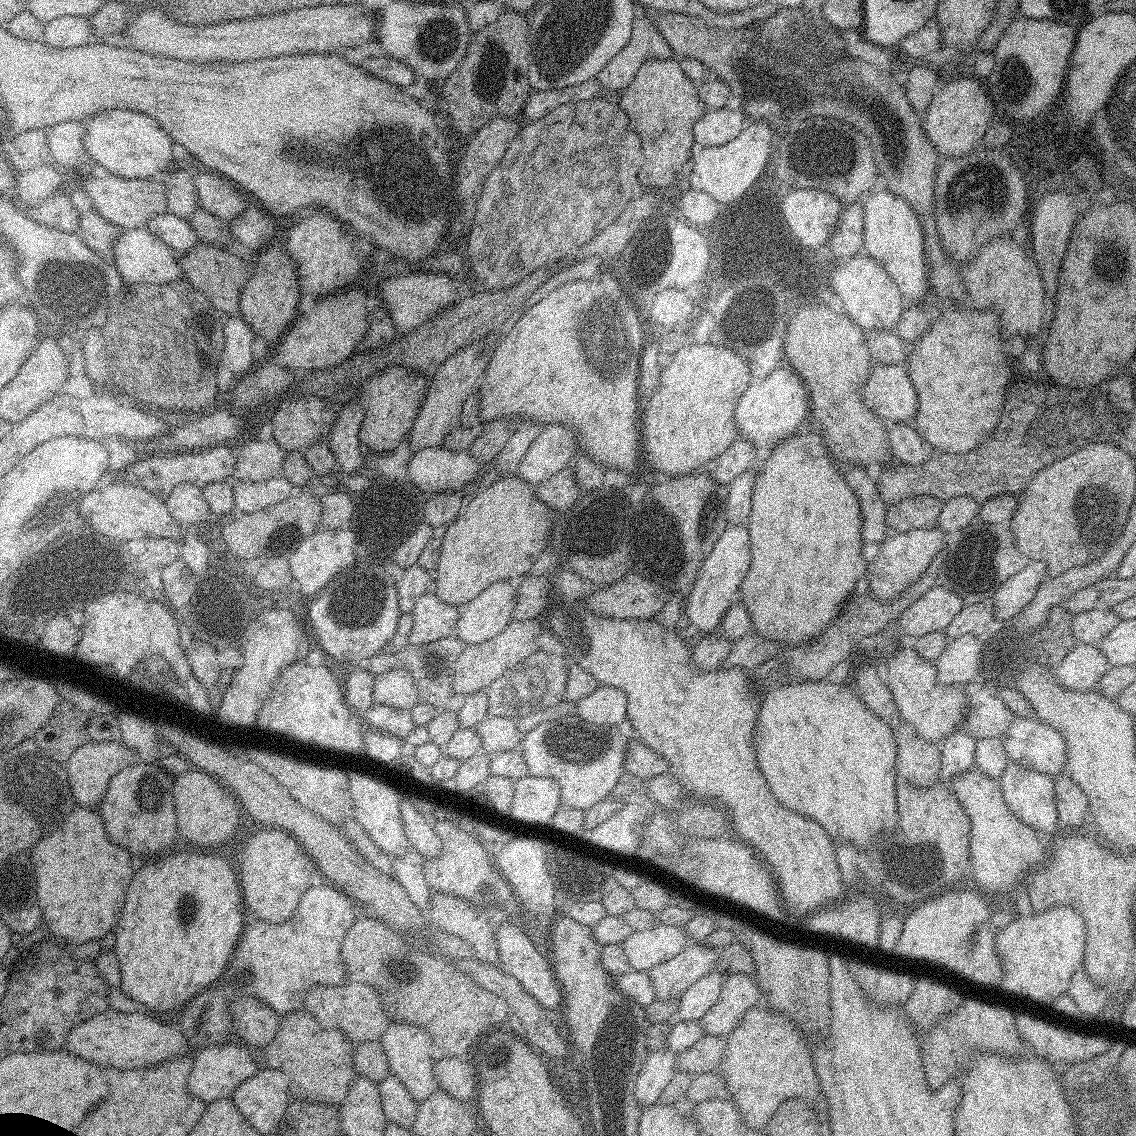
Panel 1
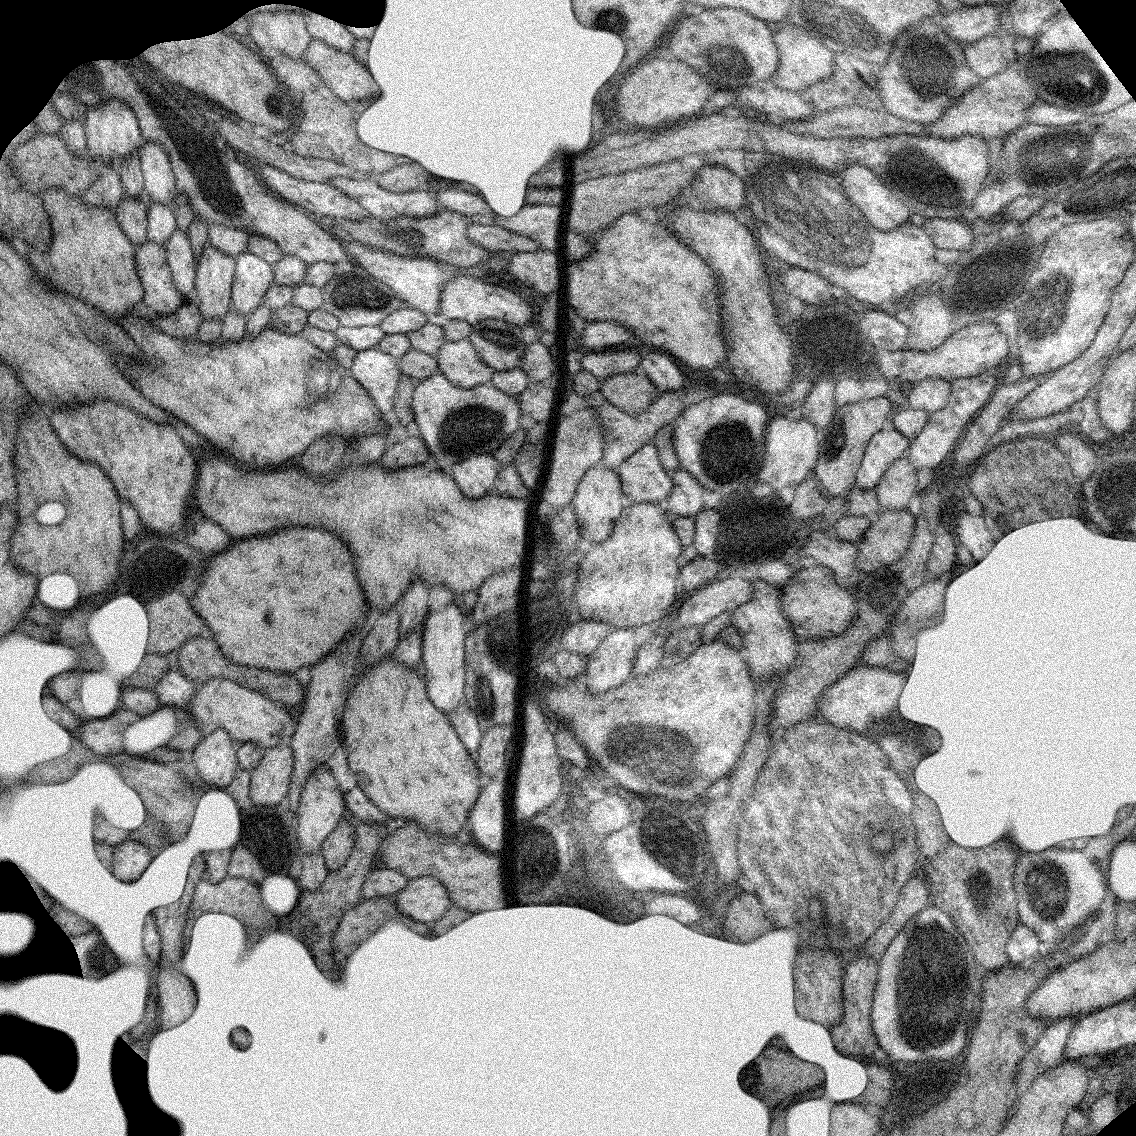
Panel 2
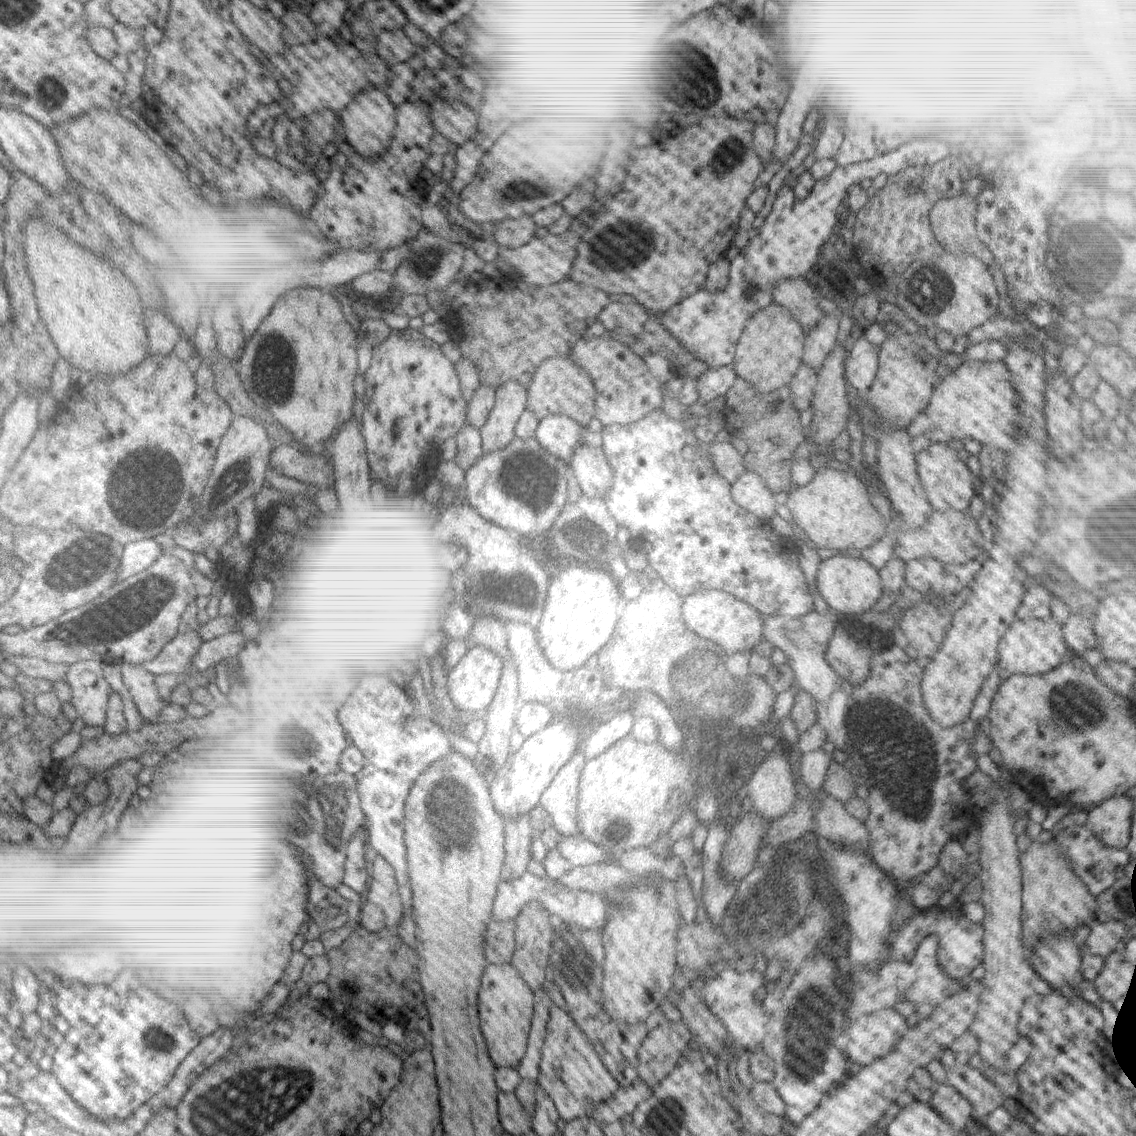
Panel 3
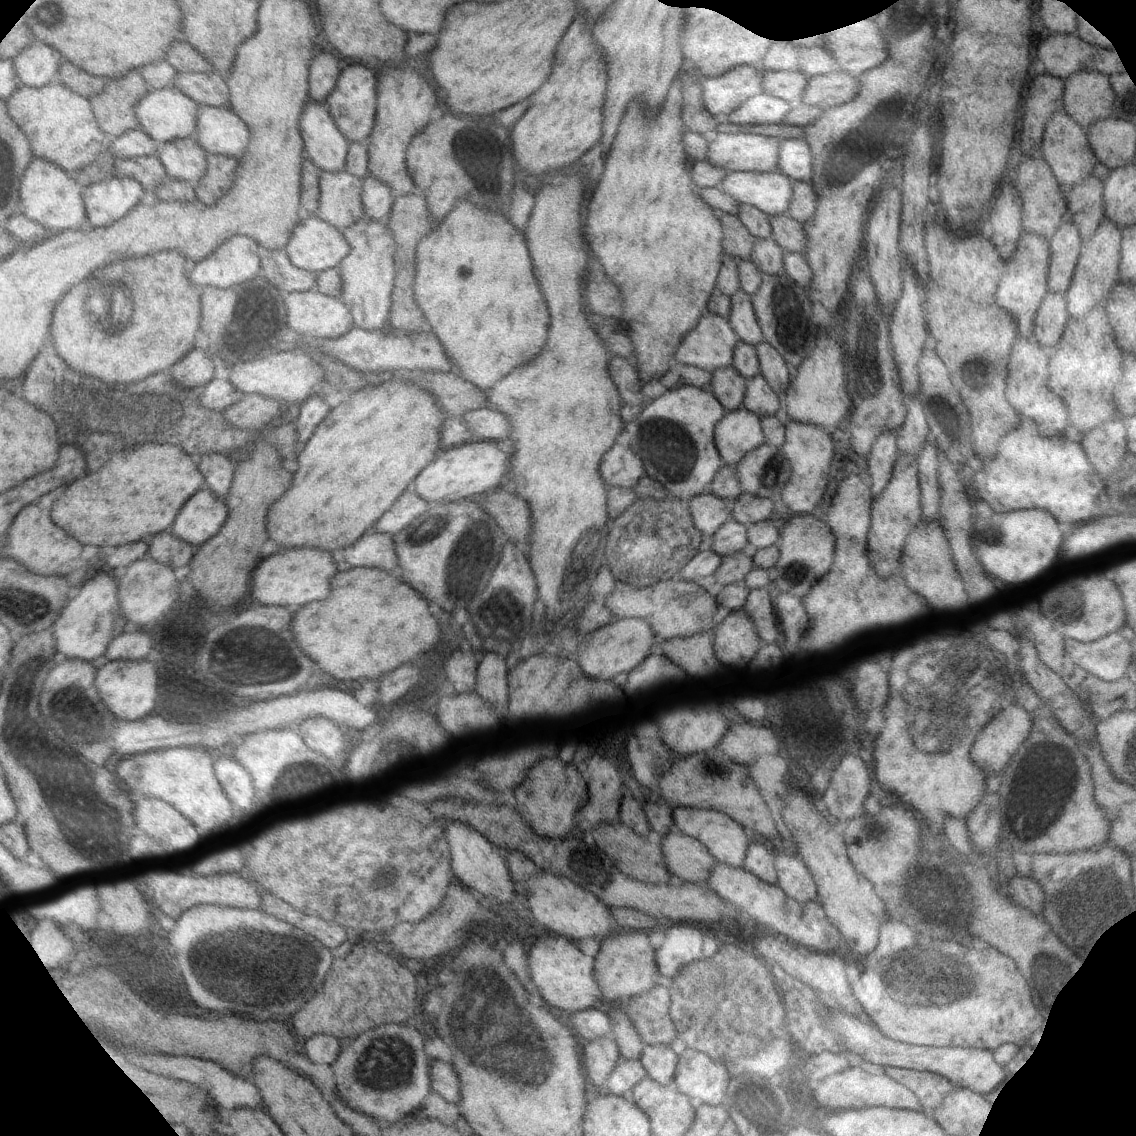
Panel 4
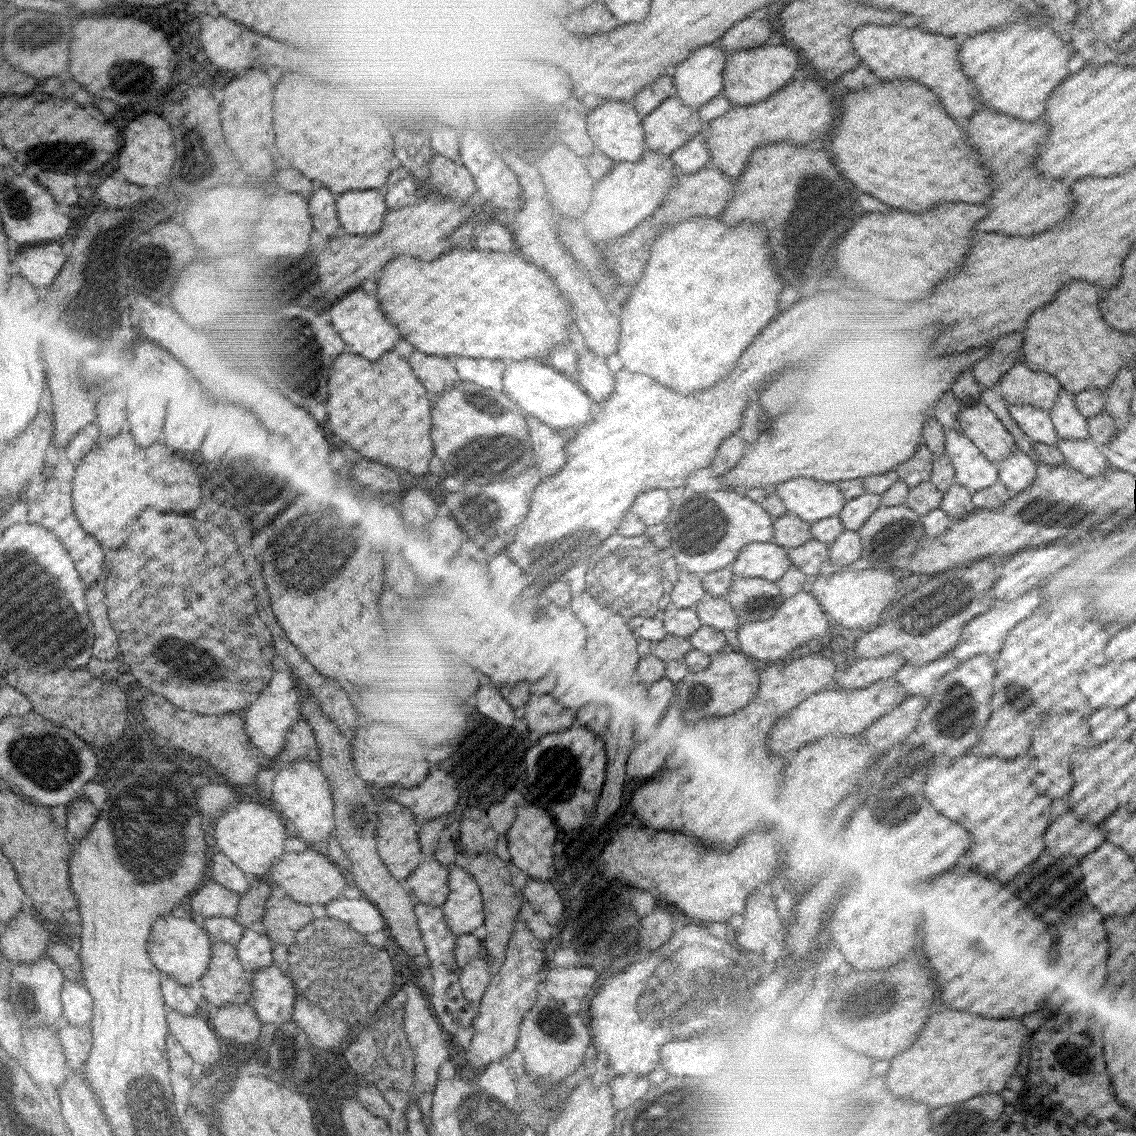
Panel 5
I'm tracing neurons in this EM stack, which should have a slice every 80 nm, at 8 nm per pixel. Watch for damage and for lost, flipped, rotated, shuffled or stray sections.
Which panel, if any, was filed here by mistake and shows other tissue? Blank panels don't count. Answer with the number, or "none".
3

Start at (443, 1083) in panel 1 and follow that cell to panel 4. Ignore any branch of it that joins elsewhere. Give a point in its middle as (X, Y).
(1005, 217)

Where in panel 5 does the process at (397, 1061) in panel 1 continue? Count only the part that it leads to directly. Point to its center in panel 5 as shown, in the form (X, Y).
(1116, 685)

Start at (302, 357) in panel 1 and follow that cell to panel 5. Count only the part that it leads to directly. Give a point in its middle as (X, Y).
(302, 791)

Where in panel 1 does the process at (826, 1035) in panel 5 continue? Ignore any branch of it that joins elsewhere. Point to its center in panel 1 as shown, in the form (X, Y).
(91, 768)

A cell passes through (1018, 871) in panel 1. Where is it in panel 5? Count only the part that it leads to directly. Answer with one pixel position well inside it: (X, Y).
(802, 112)

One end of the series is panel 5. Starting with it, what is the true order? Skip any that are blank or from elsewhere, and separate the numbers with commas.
5, 4, 2, 1

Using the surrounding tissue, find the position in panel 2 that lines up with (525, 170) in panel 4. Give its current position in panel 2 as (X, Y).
(189, 526)

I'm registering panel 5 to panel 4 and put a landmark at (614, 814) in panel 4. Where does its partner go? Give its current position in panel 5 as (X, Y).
(415, 818)

